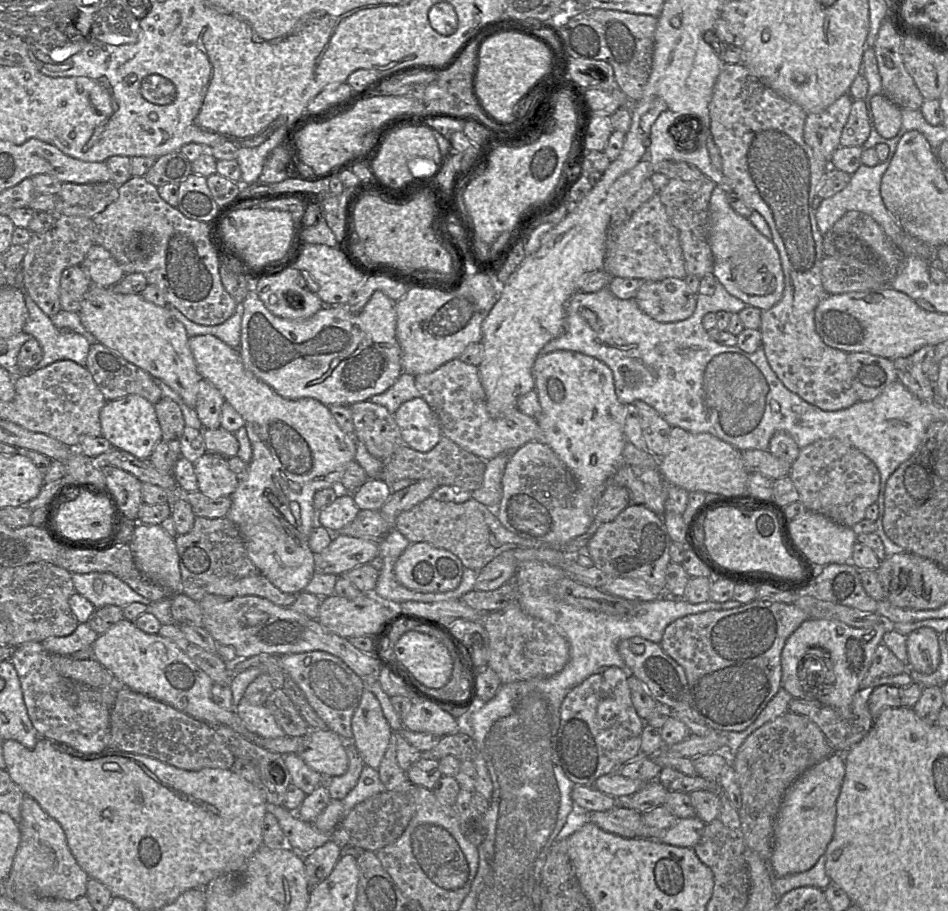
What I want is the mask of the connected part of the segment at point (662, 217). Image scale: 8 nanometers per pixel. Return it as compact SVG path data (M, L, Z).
M657 192L642 204L628 221L614 228L608 225L603 270L613 277L644 281L686 277L678 232L670 222Z

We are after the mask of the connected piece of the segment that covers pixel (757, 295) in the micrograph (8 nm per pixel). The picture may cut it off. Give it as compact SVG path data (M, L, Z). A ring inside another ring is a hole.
M717 185L709 202L708 238L713 254L713 275L732 296L747 306L768 310L781 298L784 291L784 273L779 252L770 238L762 235L747 217L736 213L730 205L731 193L722 185Z

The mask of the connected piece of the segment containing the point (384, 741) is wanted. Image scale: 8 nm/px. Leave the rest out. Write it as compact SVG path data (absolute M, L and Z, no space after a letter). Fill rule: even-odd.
M364 690L352 718L353 743L366 766L377 769L392 737L392 729L376 696Z

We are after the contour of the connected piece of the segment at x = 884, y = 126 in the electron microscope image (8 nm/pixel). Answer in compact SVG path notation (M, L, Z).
M883 94L873 96L869 100L870 122L873 128L884 138L897 135L902 115L898 105Z

